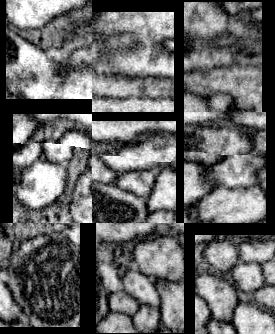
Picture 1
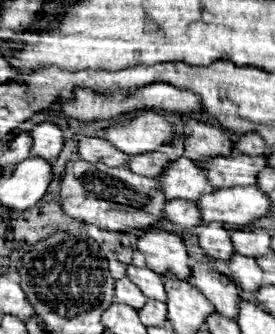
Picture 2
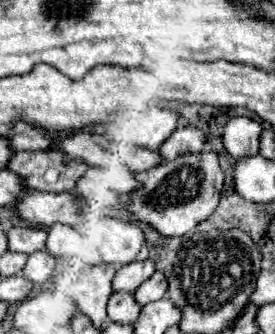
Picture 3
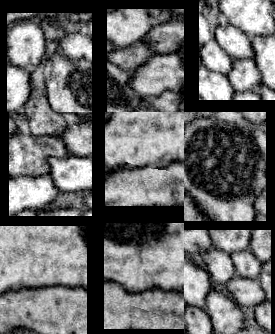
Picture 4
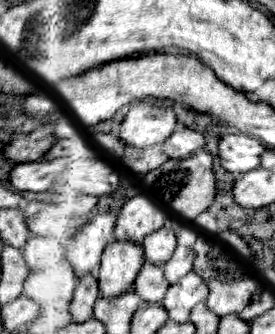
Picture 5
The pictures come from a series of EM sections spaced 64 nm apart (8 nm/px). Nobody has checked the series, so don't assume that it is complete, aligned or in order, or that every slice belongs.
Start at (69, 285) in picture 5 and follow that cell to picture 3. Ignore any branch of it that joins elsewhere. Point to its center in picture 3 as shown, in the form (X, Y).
(34, 318)

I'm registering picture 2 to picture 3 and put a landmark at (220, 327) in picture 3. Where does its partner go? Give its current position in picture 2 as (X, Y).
(56, 333)

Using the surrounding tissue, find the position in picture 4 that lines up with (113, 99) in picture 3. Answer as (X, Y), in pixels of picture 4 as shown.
(56, 313)

